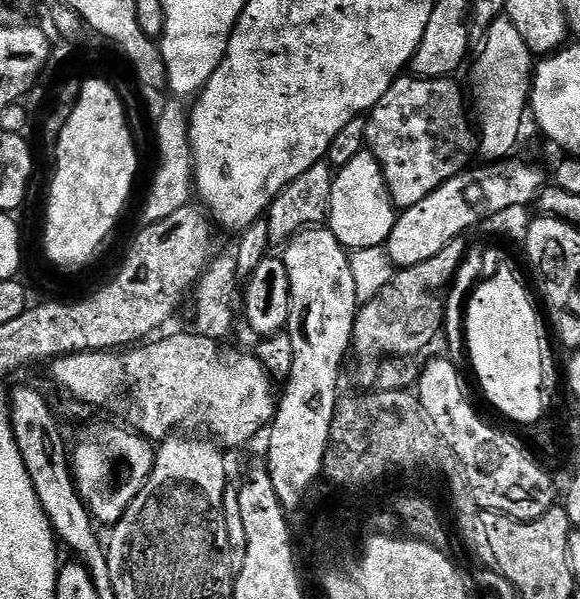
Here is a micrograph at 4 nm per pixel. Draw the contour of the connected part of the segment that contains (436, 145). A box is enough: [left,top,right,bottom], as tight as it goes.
[365,75,478,210]

